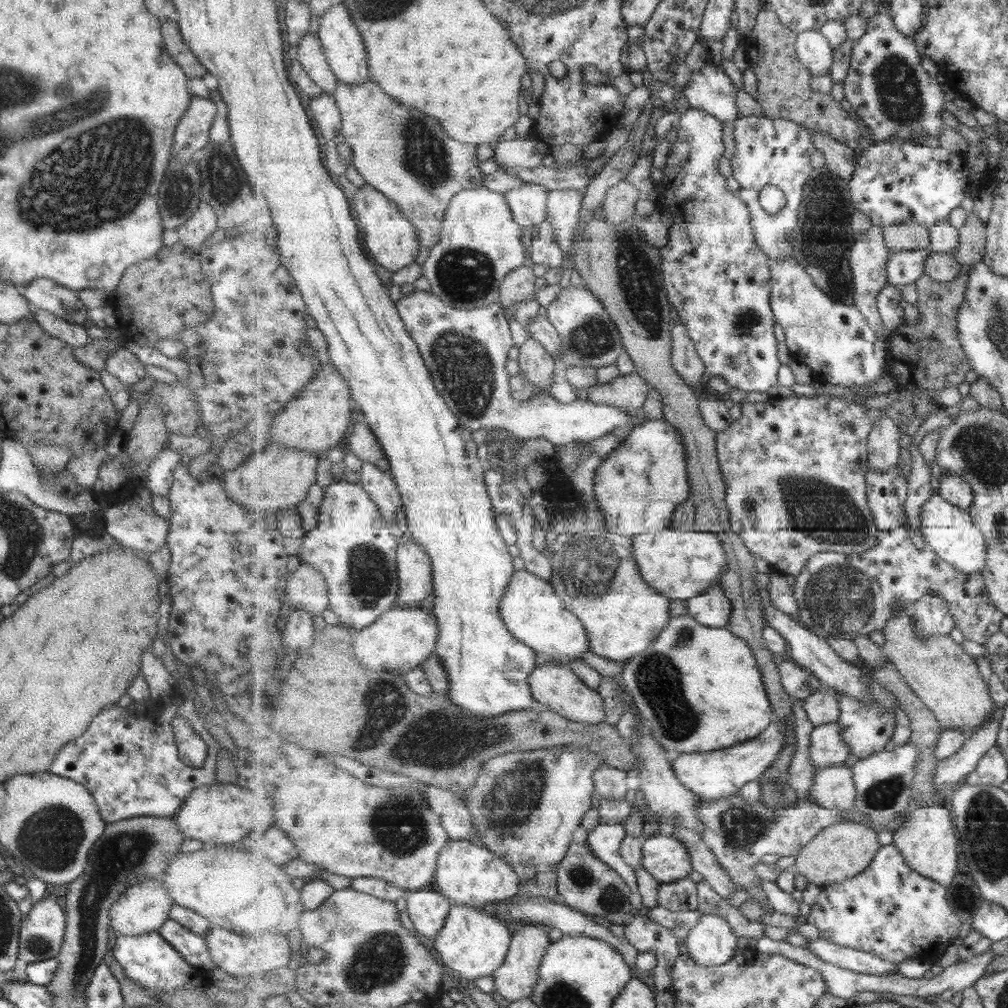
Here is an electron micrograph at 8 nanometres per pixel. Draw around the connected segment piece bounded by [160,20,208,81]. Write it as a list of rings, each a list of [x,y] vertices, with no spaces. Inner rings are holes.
[[[165,20],[162,22],[160,34],[163,38],[162,45],[165,54],[171,57],[171,60],[185,73],[189,81],[201,78],[208,73],[182,41],[178,24],[175,21]]]

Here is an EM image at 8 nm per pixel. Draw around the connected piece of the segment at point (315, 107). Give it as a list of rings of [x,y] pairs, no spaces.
[[[321,94],[311,98],[309,109],[326,141],[334,141],[342,133],[342,114],[331,94]]]

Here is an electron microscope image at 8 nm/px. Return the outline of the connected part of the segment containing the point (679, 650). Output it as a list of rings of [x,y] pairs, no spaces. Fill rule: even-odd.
[[[690,615],[672,617],[669,626],[662,630],[659,638],[653,642],[652,646],[649,646],[645,652],[625,663],[620,676],[640,715],[650,726],[650,732],[655,737],[655,740],[660,742],[672,755],[726,749],[738,743],[750,741],[775,722],[775,711],[773,711],[773,706],[771,706],[770,697],[763,682],[762,671],[759,670],[757,659],[755,659],[755,654],[750,648],[750,644],[743,641],[743,638],[738,635],[733,634],[729,629],[704,626],[702,623],[695,621],[695,618]]]

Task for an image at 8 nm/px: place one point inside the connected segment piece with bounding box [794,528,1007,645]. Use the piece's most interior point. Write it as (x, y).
(844, 595)

